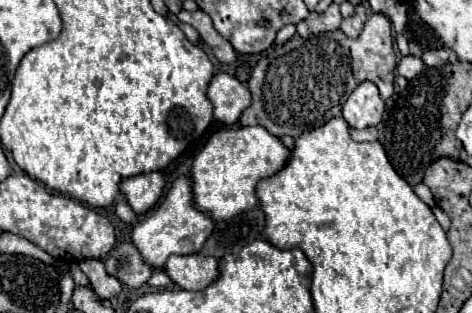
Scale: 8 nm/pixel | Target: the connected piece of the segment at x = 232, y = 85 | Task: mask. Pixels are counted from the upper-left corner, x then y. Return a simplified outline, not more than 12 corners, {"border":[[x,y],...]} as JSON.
{"border":[[226,73],[210,81],[214,119],[234,125],[252,103],[248,87]]}

